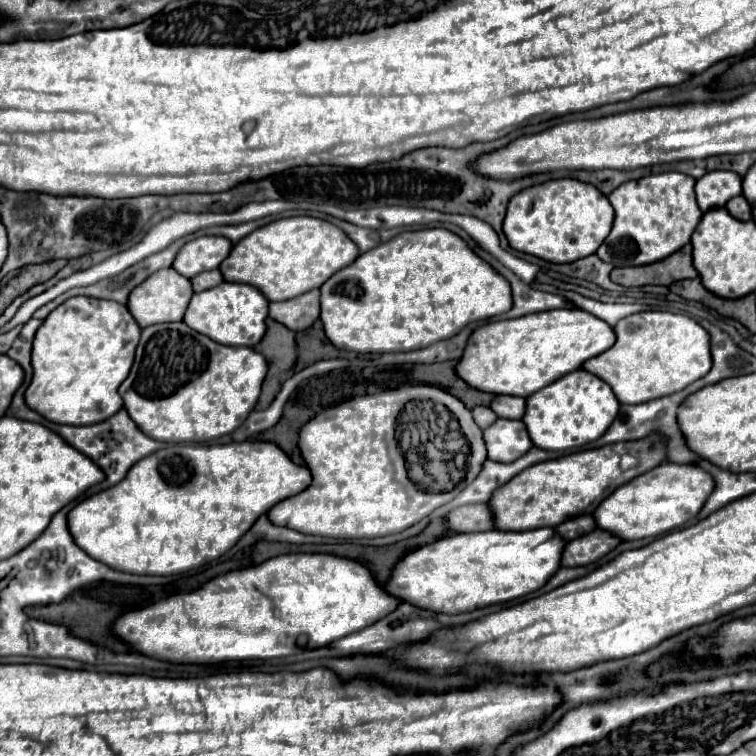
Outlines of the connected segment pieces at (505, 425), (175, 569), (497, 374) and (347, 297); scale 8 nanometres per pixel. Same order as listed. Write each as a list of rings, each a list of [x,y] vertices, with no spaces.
[[[496,419],[496,423],[492,423],[492,427],[484,429],[482,433],[488,457],[498,463],[516,461],[532,447],[532,441],[522,421]]]
[[[226,443],[226,445],[168,445],[136,463],[116,487],[104,489],[80,501],[68,513],[68,529],[74,543],[92,559],[112,569],[136,575],[176,575],[218,559],[278,501],[308,487],[312,475],[294,465],[274,443]]]
[[[552,309],[520,319],[478,325],[456,365],[456,373],[470,387],[494,395],[528,397],[582,367],[590,357],[610,349],[616,341],[612,327],[582,309]]]
[[[448,229],[404,231],[390,241],[360,253],[354,263],[340,269],[320,287],[320,319],[326,337],[338,349],[356,353],[414,351],[454,337],[468,323],[478,323],[506,313],[512,307],[508,281],[480,259],[458,235]]]

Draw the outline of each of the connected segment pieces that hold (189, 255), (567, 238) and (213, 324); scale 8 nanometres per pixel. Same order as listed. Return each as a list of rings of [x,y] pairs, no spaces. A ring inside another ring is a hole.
[[[198,237],[180,247],[172,267],[190,279],[202,271],[218,269],[218,265],[228,257],[230,249],[232,243],[226,237]]]
[[[550,179],[516,193],[506,211],[504,231],[512,249],[550,263],[570,263],[592,255],[608,237],[614,209],[592,183],[578,179]]]
[[[220,283],[208,291],[194,293],[188,309],[184,313],[184,323],[194,331],[210,337],[220,345],[246,345],[254,347],[266,333],[266,317],[268,317],[268,299],[252,287],[240,283]]]

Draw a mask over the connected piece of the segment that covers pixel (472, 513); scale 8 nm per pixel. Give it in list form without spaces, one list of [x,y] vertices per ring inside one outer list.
[[[486,503],[480,505],[462,505],[452,509],[446,517],[446,527],[454,533],[474,533],[490,531],[494,527],[492,513]]]

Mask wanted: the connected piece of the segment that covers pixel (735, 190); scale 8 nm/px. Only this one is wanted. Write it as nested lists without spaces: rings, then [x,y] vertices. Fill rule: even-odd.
[[[710,171],[696,181],[696,197],[698,197],[698,207],[702,213],[724,207],[728,203],[728,199],[732,199],[740,193],[742,193],[742,179],[734,171]]]

